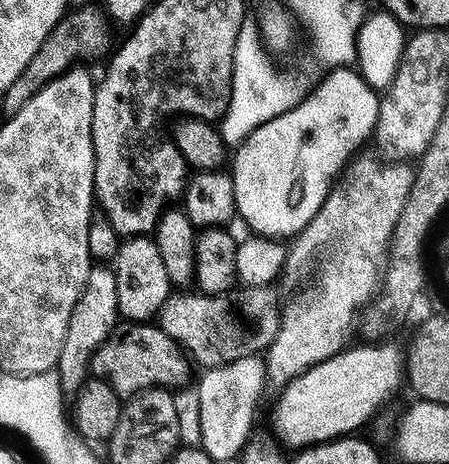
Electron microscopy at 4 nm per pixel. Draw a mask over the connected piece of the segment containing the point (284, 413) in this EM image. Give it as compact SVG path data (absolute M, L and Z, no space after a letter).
M392 340L345 348L289 382L279 391L280 399L272 410L271 433L285 447L303 448L332 442L359 431L356 429L366 425L375 416L376 409L402 386L406 374L405 351L388 341Z

